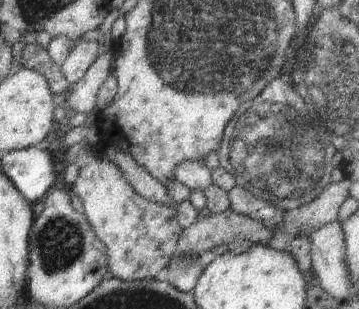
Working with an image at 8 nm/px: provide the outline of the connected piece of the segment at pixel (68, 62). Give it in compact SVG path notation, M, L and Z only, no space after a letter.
M80 40L75 43L61 66L63 76L71 86L81 80L89 65L97 58L99 49L99 45L95 41Z

